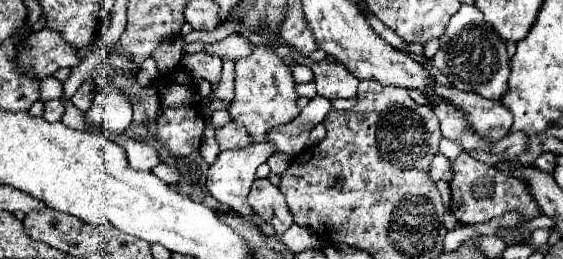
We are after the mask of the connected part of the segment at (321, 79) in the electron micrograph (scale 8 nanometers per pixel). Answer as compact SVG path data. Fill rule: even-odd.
M288 45L291 51L291 57L299 64L309 66L314 71L314 83L318 89L320 97L326 99L350 99L356 97L356 89L358 89L358 79L352 77L352 73L348 73L342 65L336 63L312 63L308 59L297 53L292 46Z

